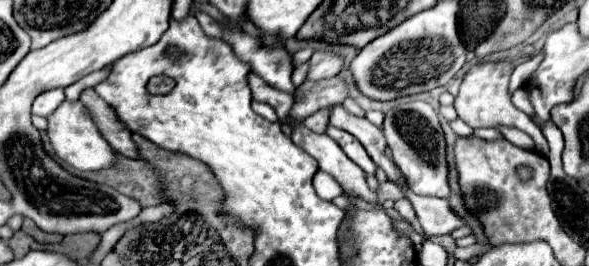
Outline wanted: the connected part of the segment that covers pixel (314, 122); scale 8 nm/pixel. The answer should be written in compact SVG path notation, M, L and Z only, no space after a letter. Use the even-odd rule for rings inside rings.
M325 108L325 110L319 110L319 112L311 114L309 118L305 118L305 120L303 120L303 124L305 124L309 130L313 130L313 132L317 132L317 134L323 134L323 132L327 130L329 114L331 114L331 110L329 110L329 108Z

